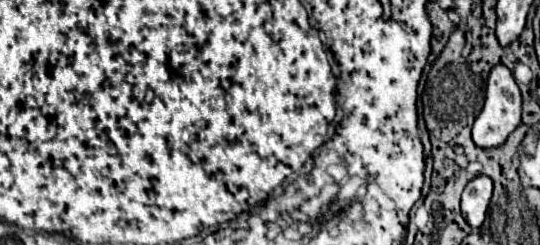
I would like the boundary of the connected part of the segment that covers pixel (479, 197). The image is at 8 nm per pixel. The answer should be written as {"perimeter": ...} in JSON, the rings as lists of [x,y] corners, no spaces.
{"perimeter":[[[486,175],[474,177],[464,187],[462,215],[472,229],[478,229],[484,223],[486,211],[488,211],[488,205],[490,205],[490,197],[492,197],[492,179],[486,177]]]}

